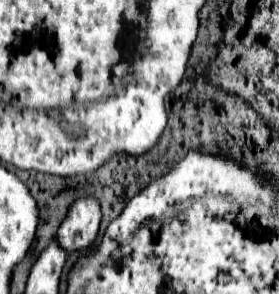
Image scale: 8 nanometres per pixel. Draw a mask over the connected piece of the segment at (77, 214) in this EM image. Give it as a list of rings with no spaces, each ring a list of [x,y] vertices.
[[[88,194],[84,198],[78,198],[64,218],[64,222],[58,228],[58,242],[66,252],[72,250],[84,250],[88,248],[98,234],[100,226],[100,202],[94,194]]]

